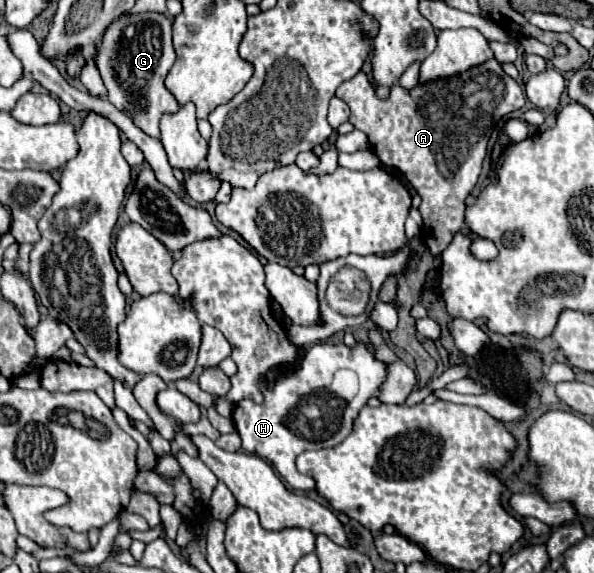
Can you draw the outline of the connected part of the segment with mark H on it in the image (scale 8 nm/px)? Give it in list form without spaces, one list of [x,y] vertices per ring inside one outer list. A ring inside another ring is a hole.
[[[357,343],[353,349],[347,345],[313,345],[291,369],[281,367],[275,371],[273,379],[263,379],[263,403],[255,403],[253,399],[243,399],[241,405],[235,403],[231,419],[235,423],[235,429],[239,427],[243,449],[251,455],[267,459],[289,483],[289,487],[299,491],[311,491],[315,487],[315,481],[297,471],[297,455],[309,449],[335,447],[347,435],[351,435],[353,421],[357,419],[369,397],[375,395],[375,389],[379,389],[383,373],[387,373],[387,365],[375,361],[371,347],[365,347],[361,343]],[[341,369],[353,371],[359,381],[359,389],[351,401],[345,401],[339,393],[331,391],[333,377]]]

